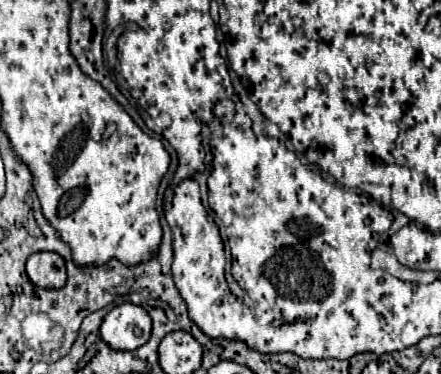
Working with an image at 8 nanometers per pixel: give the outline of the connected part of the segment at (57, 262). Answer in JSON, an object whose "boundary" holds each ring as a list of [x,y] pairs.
{"boundary":[[[38,251],[30,255],[26,273],[34,285],[44,289],[58,289],[66,283],[64,259],[54,251]]]}

